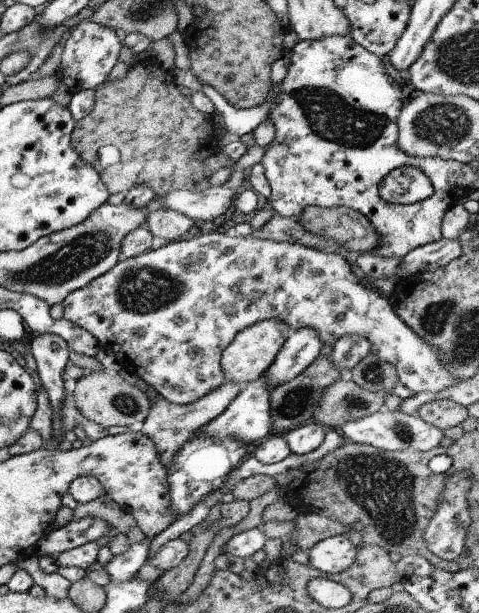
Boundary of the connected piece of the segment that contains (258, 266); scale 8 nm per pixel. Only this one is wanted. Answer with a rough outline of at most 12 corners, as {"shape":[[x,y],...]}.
{"shape":[[198,228],[61,302],[169,403],[277,318],[458,383],[339,253]]}

